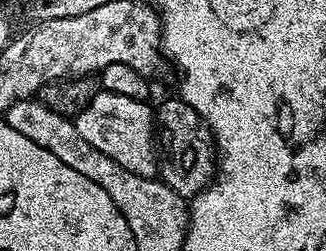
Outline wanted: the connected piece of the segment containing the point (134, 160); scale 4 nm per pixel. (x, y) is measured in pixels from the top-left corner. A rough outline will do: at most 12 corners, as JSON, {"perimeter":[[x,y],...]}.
{"perimeter":[[99,90],[73,116],[80,137],[158,175],[156,115],[146,101]]}

